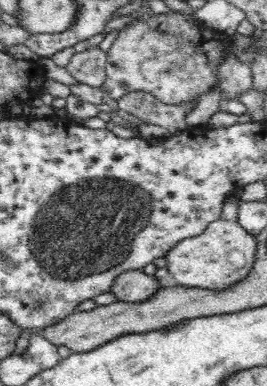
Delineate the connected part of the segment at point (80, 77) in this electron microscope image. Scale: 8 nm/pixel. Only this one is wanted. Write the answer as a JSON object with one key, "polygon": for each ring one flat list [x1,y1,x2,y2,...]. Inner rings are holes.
{"polygon":[[97,47,76,52,65,67,78,83,102,88,106,77,106,53]]}

